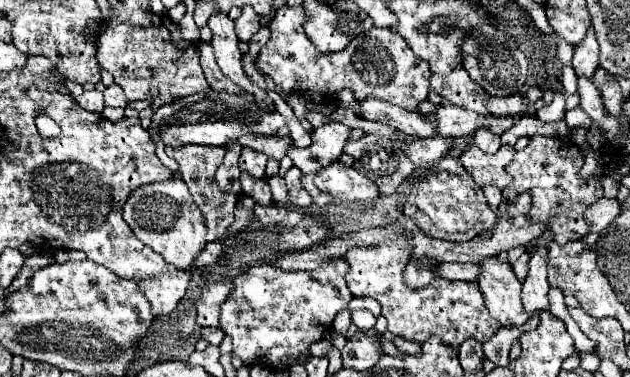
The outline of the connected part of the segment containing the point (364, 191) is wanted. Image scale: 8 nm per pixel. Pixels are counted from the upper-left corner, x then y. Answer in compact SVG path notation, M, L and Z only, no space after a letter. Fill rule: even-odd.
M338 161L320 169L314 177L314 183L318 189L322 189L322 193L346 201L368 201L380 197L374 181L366 179L352 167L342 167L342 163Z

